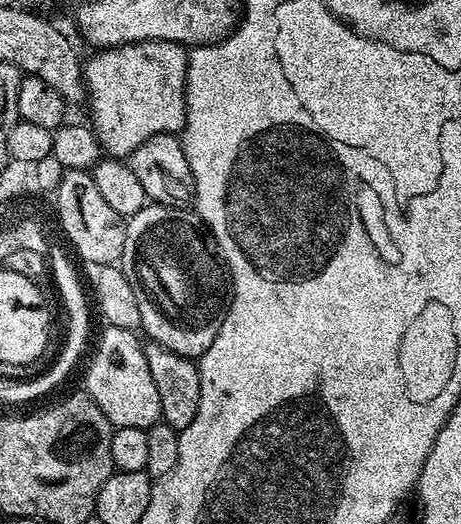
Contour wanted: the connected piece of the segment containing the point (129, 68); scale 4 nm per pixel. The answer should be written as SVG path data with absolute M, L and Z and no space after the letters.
M135 41L129 45L114 45L111 47L101 48L92 58L87 58L86 64L82 69L82 78L84 77L84 85L88 88L88 105L92 108L91 124L96 130L96 136L100 139L100 148L109 158L128 159L131 158L132 152L138 147L142 147L142 143L146 143L146 139L150 139L154 135L162 135L163 133L179 134L184 128L184 124L188 122L186 119L186 75L188 74L188 54L189 50L183 45L179 45L177 41Z

